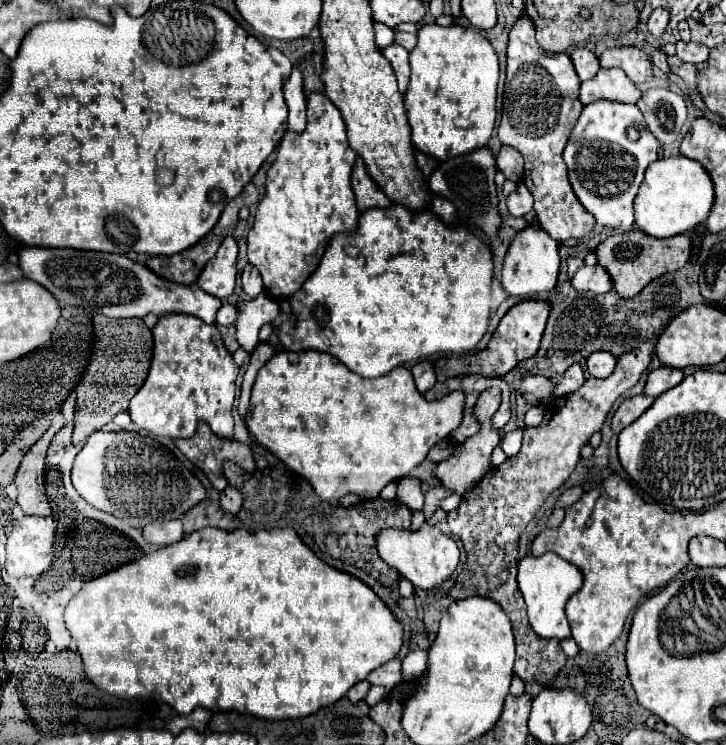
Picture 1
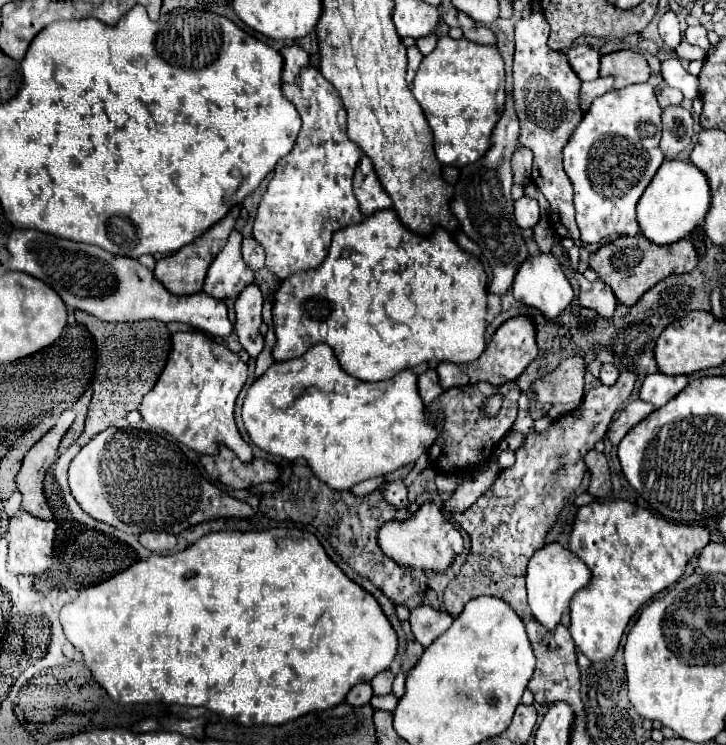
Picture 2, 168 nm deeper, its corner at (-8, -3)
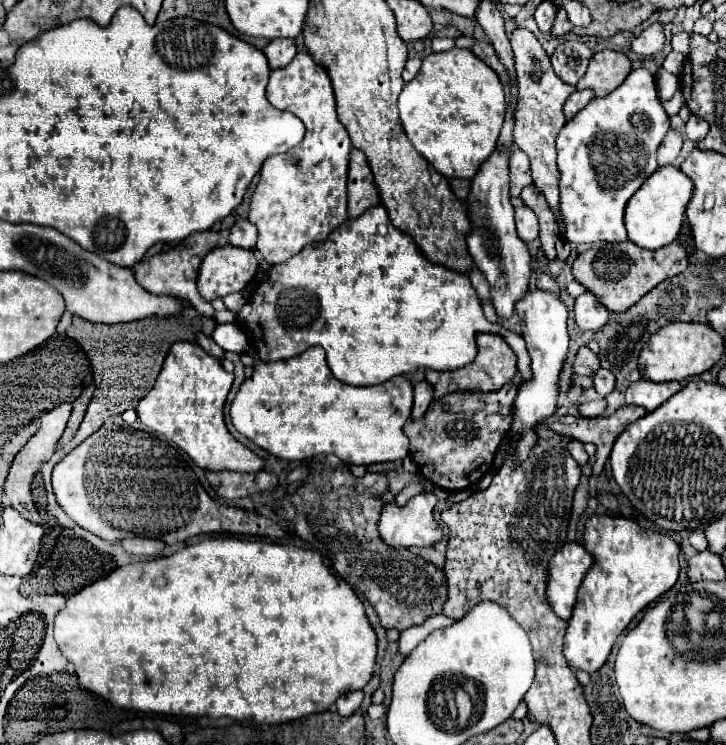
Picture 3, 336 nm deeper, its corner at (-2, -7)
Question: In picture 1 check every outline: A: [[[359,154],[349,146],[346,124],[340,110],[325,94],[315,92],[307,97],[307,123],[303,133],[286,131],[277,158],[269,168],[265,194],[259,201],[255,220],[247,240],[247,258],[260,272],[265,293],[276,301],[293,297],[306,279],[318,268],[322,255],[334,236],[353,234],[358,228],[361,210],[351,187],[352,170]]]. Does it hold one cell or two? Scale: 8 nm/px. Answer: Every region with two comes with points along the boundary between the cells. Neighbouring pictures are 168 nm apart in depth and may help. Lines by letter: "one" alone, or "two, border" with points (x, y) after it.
A: one

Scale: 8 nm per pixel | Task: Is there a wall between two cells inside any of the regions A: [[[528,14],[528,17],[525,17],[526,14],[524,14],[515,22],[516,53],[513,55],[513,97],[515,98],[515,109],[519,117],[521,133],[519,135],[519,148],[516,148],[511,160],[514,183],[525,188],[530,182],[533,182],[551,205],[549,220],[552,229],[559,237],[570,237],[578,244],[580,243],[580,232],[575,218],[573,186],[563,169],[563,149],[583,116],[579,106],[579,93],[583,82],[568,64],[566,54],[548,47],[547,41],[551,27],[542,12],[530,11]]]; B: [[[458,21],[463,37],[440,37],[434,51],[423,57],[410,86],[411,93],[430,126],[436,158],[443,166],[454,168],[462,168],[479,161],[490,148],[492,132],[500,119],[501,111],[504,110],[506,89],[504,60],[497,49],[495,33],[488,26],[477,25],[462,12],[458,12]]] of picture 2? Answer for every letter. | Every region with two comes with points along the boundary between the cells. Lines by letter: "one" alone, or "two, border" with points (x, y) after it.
A: two, border (519, 146), (525, 146), (532, 154), (531, 181)
B: two, border (463, 37), (482, 44), (496, 46)

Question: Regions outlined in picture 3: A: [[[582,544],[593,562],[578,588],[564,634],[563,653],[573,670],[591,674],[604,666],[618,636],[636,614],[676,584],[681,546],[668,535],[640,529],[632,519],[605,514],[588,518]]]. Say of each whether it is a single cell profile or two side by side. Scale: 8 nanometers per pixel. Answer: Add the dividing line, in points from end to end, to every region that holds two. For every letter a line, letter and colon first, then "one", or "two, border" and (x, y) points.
A: one

